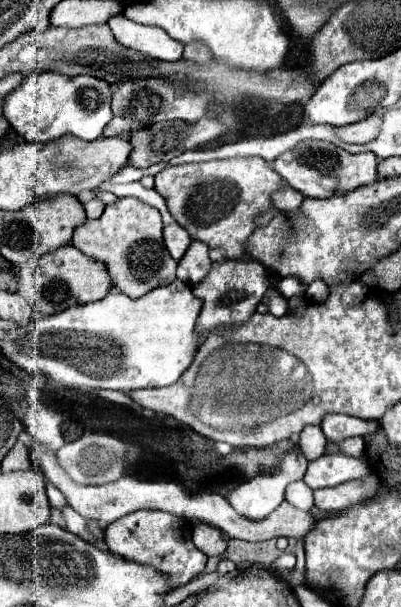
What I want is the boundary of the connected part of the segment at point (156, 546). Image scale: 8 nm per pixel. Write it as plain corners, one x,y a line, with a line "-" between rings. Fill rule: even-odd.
137,510
105,528
105,544
109,552
137,564
153,566
155,570
169,574
175,586
183,586
201,574
207,562
207,556
191,542
191,532
193,528
185,518
161,510

